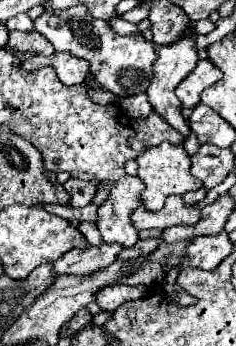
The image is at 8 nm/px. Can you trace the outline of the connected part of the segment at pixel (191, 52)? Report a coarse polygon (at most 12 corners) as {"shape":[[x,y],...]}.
{"shape":[[196,32],[158,46],[148,102],[184,138],[176,86],[198,62]]}

